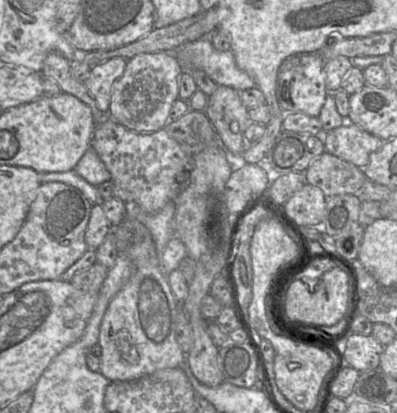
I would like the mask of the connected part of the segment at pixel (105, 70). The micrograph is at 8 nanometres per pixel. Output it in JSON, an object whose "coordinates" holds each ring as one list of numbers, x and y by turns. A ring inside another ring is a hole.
{"coordinates":[[117,57,97,64,83,82,101,111,109,112,112,86,123,75,128,60]]}

